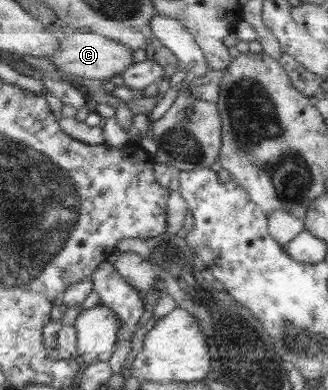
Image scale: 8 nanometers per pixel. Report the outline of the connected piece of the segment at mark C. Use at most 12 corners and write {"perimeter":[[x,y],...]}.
{"perimeter":[[61,32],[60,71],[108,81],[135,50],[97,33]]}

